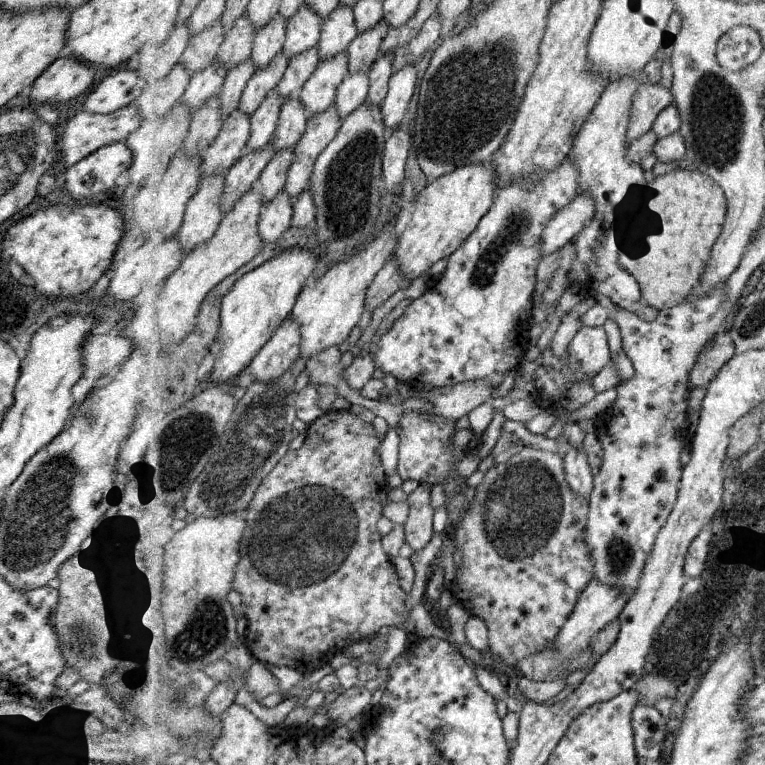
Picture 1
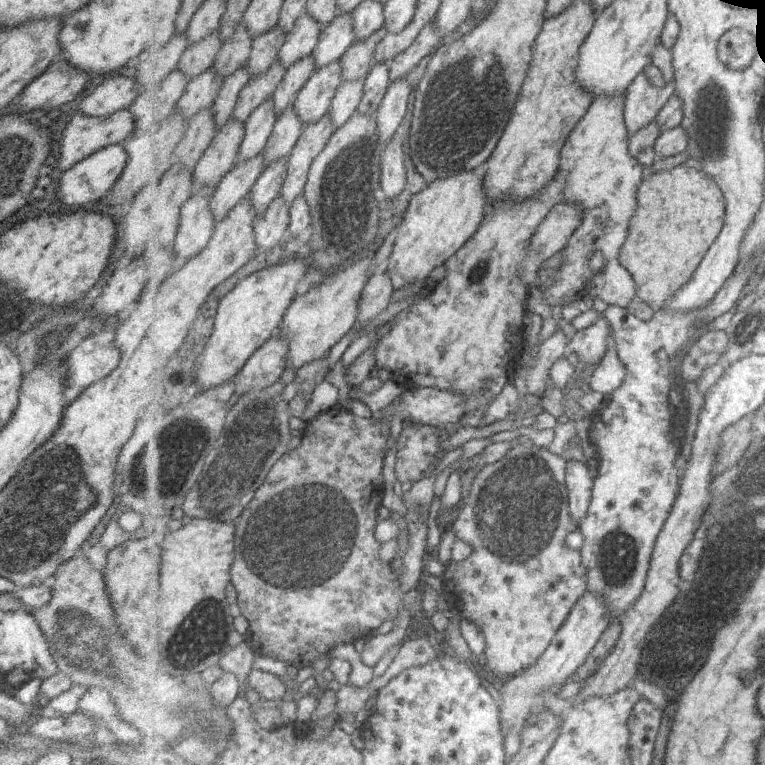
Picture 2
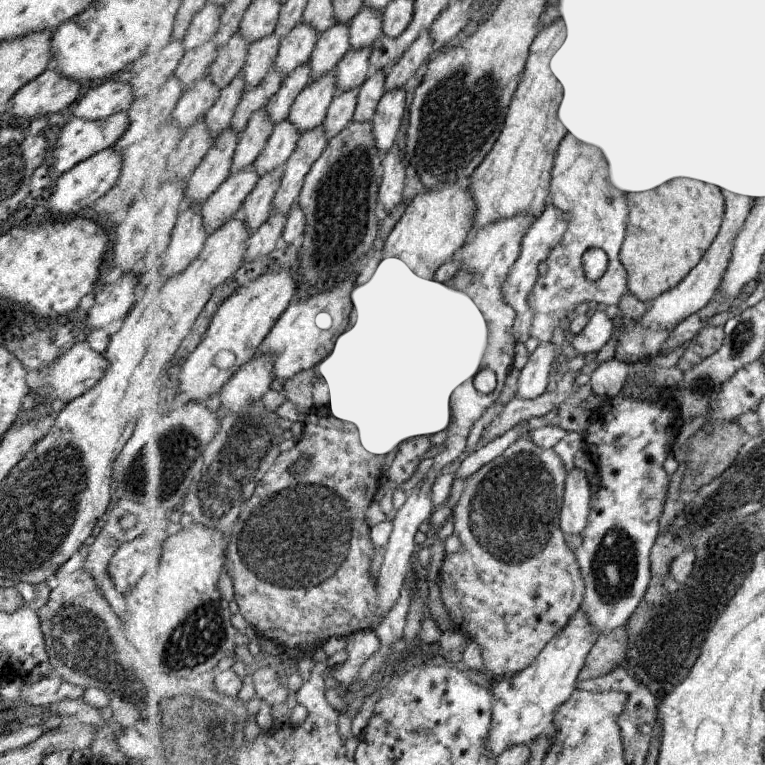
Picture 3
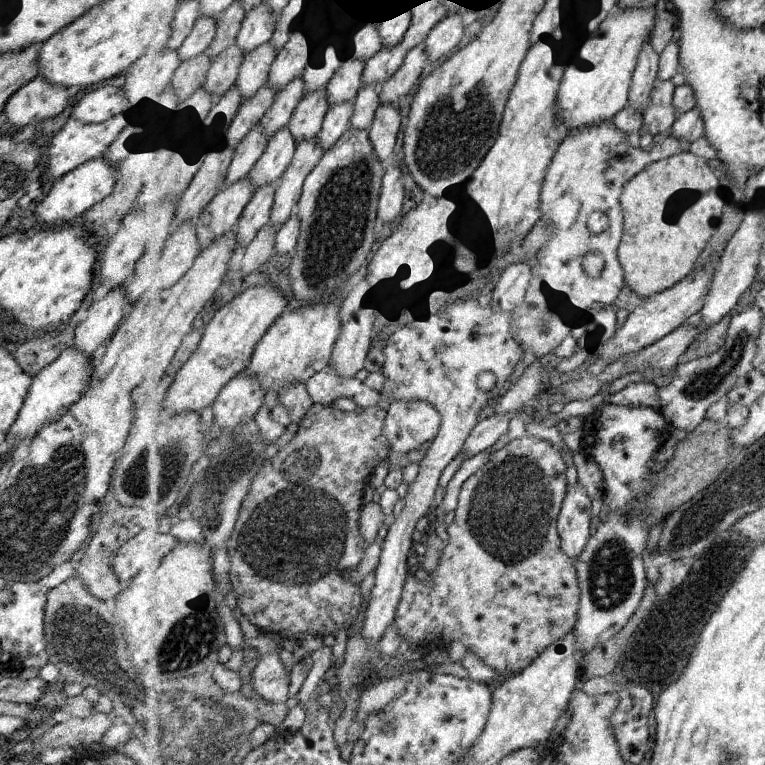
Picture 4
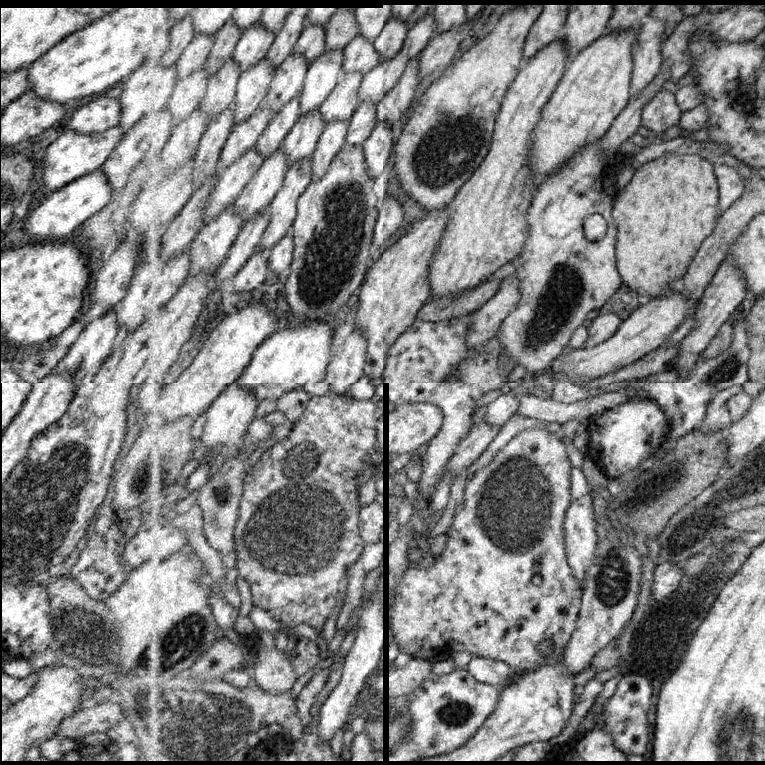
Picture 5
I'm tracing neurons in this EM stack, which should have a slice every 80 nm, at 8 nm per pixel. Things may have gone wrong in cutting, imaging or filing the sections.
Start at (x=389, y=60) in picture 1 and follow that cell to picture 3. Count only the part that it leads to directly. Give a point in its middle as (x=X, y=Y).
(x=371, y=95)

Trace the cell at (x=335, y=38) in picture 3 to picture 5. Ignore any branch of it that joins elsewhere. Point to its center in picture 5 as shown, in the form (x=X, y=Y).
(x=326, y=73)

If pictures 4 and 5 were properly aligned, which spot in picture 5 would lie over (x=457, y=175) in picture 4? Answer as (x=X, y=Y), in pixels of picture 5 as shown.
(x=456, y=180)

